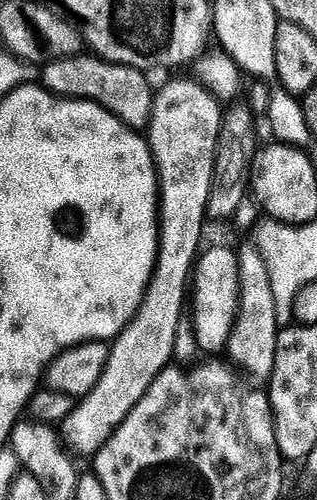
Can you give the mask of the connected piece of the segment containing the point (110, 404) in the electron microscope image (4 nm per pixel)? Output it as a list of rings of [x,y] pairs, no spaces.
[[[170,82],[163,90],[157,91],[154,100],[154,111],[148,127],[148,141],[150,153],[154,155],[154,165],[158,171],[160,183],[158,263],[154,265],[154,274],[142,298],[142,306],[125,330],[113,339],[110,346],[110,359],[106,362],[106,370],[100,376],[96,388],[92,388],[92,392],[81,399],[75,405],[73,412],[66,417],[66,421],[61,423],[61,437],[75,455],[97,454],[99,448],[117,430],[118,425],[130,415],[132,408],[140,404],[144,392],[148,392],[156,376],[160,376],[160,372],[171,365],[173,359],[177,325],[184,315],[182,305],[185,302],[187,305],[188,291],[192,286],[192,271],[200,254],[198,241],[202,238],[202,225],[207,225],[208,222],[206,205],[210,195],[210,185],[214,179],[214,157],[218,151],[218,137],[222,131],[224,117],[224,110],[218,107],[217,100],[210,95],[213,93],[205,85],[195,82]]]

